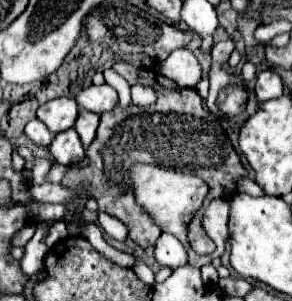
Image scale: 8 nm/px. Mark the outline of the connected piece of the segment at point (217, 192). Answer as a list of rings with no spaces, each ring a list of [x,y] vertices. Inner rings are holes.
[[[114,62],[112,70],[118,72],[130,85],[141,82],[152,86],[158,100],[152,106],[144,108],[130,104],[128,108],[116,106],[114,110],[104,112],[100,116],[96,138],[86,150],[86,158],[90,160],[90,164],[82,168],[70,168],[62,178],[62,186],[79,191],[76,205],[68,208],[63,204],[50,206],[32,202],[28,204],[28,216],[39,221],[61,220],[67,211],[81,212],[88,198],[94,198],[100,210],[126,224],[128,238],[132,242],[136,242],[140,248],[148,248],[156,244],[160,228],[150,220],[150,216],[146,216],[146,212],[142,212],[142,208],[138,208],[134,194],[130,192],[128,168],[132,164],[154,162],[158,166],[170,166],[176,172],[190,172],[200,176],[210,186],[206,202],[214,198],[230,198],[236,192],[234,180],[238,176],[246,176],[246,170],[220,122],[202,108],[202,96],[196,90],[178,88],[174,82],[166,80],[158,72],[150,68],[138,68],[128,62]],[[139,74],[143,74],[143,78]]]

